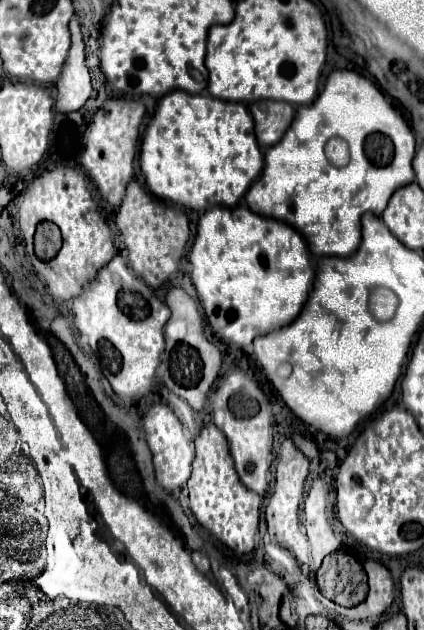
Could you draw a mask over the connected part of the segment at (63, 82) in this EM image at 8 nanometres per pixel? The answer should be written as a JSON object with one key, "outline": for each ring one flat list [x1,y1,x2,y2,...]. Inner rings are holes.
{"outline":[[78,17,70,21,70,33,72,33,72,47,56,83,56,91,58,91,56,111,58,113,78,111,92,95,92,83,90,83,88,67,86,67,84,41,82,41]]}

